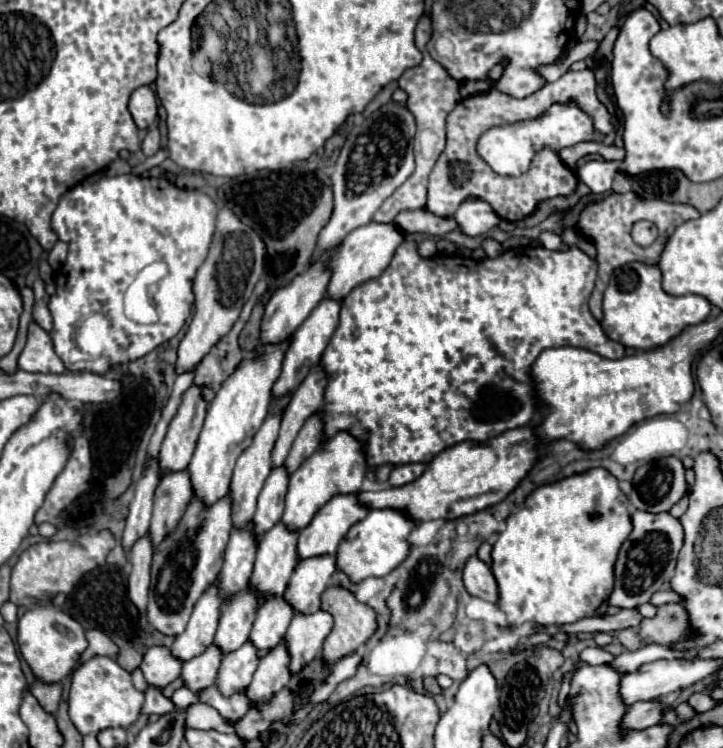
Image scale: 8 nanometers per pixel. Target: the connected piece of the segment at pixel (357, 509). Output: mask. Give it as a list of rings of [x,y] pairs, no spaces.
[[[356,494],[334,496],[314,520],[300,530],[298,536],[298,560],[334,554],[348,528],[366,516],[366,508],[358,504]]]

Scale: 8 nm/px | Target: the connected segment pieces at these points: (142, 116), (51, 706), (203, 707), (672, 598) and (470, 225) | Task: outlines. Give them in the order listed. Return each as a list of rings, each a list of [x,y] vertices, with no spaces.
[[[150,86],[136,88],[130,96],[128,110],[130,110],[138,128],[150,128],[156,122],[156,116],[158,116],[156,94],[152,92],[152,88]]]
[[[34,682],[32,694],[42,704],[42,708],[46,712],[56,714],[58,704],[60,704],[60,696],[62,696],[62,686],[60,684],[40,684],[40,682]]]
[[[196,702],[190,704],[184,712],[184,726],[196,728],[196,730],[216,730],[216,732],[234,732],[234,722],[220,716],[218,710],[214,710],[208,704]]]
[[[660,590],[660,592],[656,592],[654,596],[652,596],[652,600],[650,600],[654,606],[664,606],[664,604],[668,604],[668,602],[684,602],[684,598],[680,596],[680,594],[676,594],[676,592],[672,592],[672,590]]]
[[[466,200],[454,214],[458,230],[470,238],[484,236],[490,228],[498,226],[500,216],[482,200]]]

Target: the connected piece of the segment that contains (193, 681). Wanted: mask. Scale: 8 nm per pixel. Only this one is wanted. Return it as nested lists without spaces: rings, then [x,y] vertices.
[[[212,644],[210,648],[206,648],[206,652],[202,656],[186,662],[182,666],[184,686],[196,694],[210,688],[216,682],[220,660],[222,660],[222,652],[218,652],[218,648],[214,648],[214,644]]]

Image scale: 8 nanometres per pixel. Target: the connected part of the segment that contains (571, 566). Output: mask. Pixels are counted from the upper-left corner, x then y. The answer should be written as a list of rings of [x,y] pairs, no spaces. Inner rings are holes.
[[[590,468],[582,474],[572,474],[568,478],[556,480],[552,484],[544,484],[538,486],[536,490],[530,492],[530,496],[524,500],[524,506],[506,520],[506,528],[500,532],[496,544],[492,546],[492,574],[496,578],[498,584],[498,602],[496,606],[506,614],[506,622],[510,628],[514,626],[522,626],[524,622],[532,622],[538,626],[558,626],[558,624],[568,624],[568,622],[578,622],[582,618],[588,616],[600,616],[612,586],[614,586],[614,560],[618,556],[618,550],[622,546],[622,542],[626,540],[626,536],[630,534],[630,512],[628,512],[628,498],[622,494],[622,490],[618,488],[618,480],[604,468]]]

